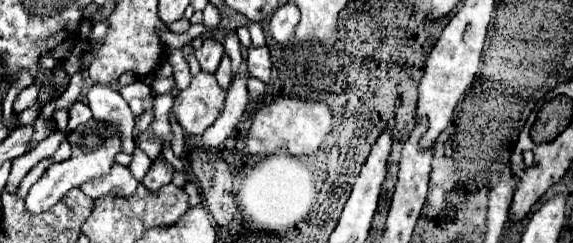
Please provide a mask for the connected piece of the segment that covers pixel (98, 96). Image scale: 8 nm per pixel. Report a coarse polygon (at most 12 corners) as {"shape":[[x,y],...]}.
{"shape":[[110,86],[86,94],[92,116],[116,124],[122,152],[134,154],[134,114]]}

